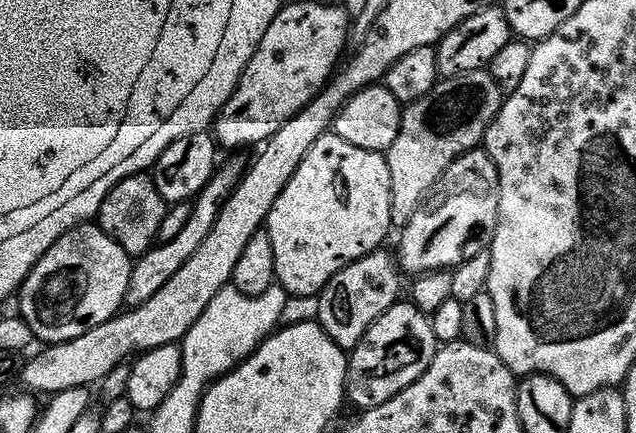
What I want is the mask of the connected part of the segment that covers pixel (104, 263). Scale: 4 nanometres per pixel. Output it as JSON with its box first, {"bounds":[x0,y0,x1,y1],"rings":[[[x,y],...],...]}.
{"bounds":[17,225,132,344],"rings":[[[98,225],[71,227],[61,237],[57,237],[49,249],[45,249],[31,272],[23,278],[17,292],[17,313],[29,325],[32,336],[36,340],[44,339],[44,344],[67,342],[71,338],[80,337],[87,330],[120,313],[129,289],[132,262],[132,256]]]}

